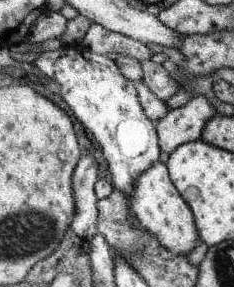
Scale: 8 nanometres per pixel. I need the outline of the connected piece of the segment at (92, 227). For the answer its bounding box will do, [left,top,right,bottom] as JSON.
[69,154,100,242]

